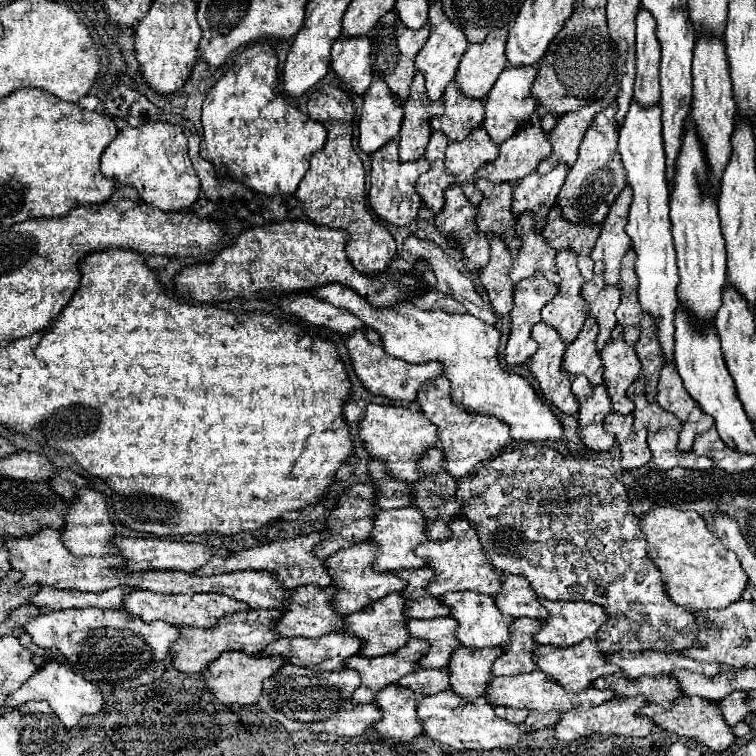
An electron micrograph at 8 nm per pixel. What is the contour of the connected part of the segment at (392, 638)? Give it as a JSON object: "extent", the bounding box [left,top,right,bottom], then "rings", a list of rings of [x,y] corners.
{"extent":[343,593,409,657],"rings":[[[389,593],[389,595],[381,597],[379,601],[373,601],[371,605],[367,605],[365,609],[361,609],[357,613],[343,615],[343,623],[345,623],[343,631],[361,639],[361,643],[363,643],[359,655],[379,657],[379,655],[393,653],[395,649],[401,649],[407,643],[407,639],[409,639],[409,633],[407,633],[407,627],[405,627],[407,617],[403,617],[405,605],[407,605],[407,601],[401,593]]]}

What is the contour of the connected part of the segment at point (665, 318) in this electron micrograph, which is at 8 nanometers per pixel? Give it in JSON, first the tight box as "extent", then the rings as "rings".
{"extent":[619,101,679,363],"rings":[[[633,101],[625,123],[619,129],[619,153],[623,157],[623,165],[627,171],[627,183],[633,189],[633,203],[629,211],[627,235],[631,237],[631,249],[635,251],[635,273],[639,277],[637,297],[641,309],[655,319],[657,325],[657,339],[663,351],[665,363],[675,363],[675,309],[679,307],[677,301],[677,263],[675,263],[675,249],[671,237],[671,221],[669,221],[669,187],[665,181],[665,151],[661,139],[661,109],[659,105],[653,107],[639,107]]]}

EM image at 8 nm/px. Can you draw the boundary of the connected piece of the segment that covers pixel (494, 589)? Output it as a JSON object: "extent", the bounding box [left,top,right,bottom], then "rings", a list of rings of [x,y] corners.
{"extent":[415,519,499,597],"rings":[[[453,519],[449,523],[451,537],[447,541],[427,541],[415,547],[415,553],[427,561],[427,567],[433,571],[435,579],[427,585],[427,591],[433,597],[441,597],[447,591],[475,591],[483,595],[499,593],[499,577],[497,569],[487,565],[487,557],[483,557],[479,537],[475,537],[475,529],[465,519]]]}

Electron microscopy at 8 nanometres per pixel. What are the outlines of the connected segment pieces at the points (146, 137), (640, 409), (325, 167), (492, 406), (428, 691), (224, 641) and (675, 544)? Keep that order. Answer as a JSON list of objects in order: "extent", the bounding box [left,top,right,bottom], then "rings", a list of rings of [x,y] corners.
[{"extent":[101,121,201,211],"rings":[[[163,121],[139,127],[123,125],[101,155],[101,173],[103,177],[115,179],[119,185],[135,187],[145,203],[161,211],[187,209],[197,201],[201,191],[199,177],[187,157],[187,137],[181,127]]]},{"extent":[629,379,679,433],"rings":[[[637,379],[629,387],[629,399],[635,403],[635,411],[633,411],[633,429],[635,431],[647,429],[647,431],[655,433],[665,427],[679,431],[679,421],[675,421],[675,417],[667,417],[667,413],[663,413],[663,409],[659,409],[659,405],[649,403],[645,399],[643,379]]]},{"extent":[295,85,397,275],"rings":[[[325,85],[309,97],[309,117],[313,121],[321,121],[327,129],[327,141],[321,151],[311,157],[311,167],[299,183],[295,197],[303,205],[303,213],[315,225],[345,229],[349,233],[349,241],[345,245],[347,259],[351,265],[363,275],[377,275],[385,271],[397,255],[395,239],[387,231],[385,223],[381,223],[367,207],[365,197],[365,169],[361,159],[357,157],[351,137],[353,137],[353,117],[355,107],[351,97],[339,87]]]},{"extent":[309,283,561,443],"rings":[[[339,283],[321,285],[319,289],[311,289],[309,293],[313,297],[319,297],[321,301],[351,311],[367,327],[375,329],[383,341],[383,349],[387,355],[403,359],[407,363],[439,361],[443,365],[443,377],[447,377],[451,383],[451,399],[463,403],[463,407],[469,411],[495,415],[509,425],[511,437],[517,443],[561,439],[561,423],[551,413],[551,407],[535,393],[529,381],[519,377],[517,373],[507,373],[501,369],[497,359],[501,333],[493,325],[483,323],[469,313],[451,315],[445,311],[423,311],[419,307],[413,307],[411,303],[397,303],[393,307],[375,309],[353,289],[347,289]]]},{"extent":[397,669,449,695],"rings":[[[419,669],[415,673],[407,673],[407,677],[401,677],[397,685],[419,695],[435,695],[449,689],[449,677],[445,669]]]},{"extent":[171,609,281,673],"rings":[[[251,609],[247,613],[225,615],[215,623],[215,629],[199,629],[183,625],[179,627],[179,639],[171,645],[171,667],[181,673],[201,673],[215,657],[225,651],[245,651],[251,655],[259,655],[273,639],[279,635],[273,631],[273,625],[279,621],[281,611],[275,609]]]},{"extent":[639,507,747,611],"rings":[[[657,507],[643,515],[639,529],[649,543],[651,561],[661,571],[665,593],[675,605],[707,611],[723,609],[741,599],[741,593],[747,587],[747,575],[743,573],[737,555],[723,547],[695,511]]]}]

